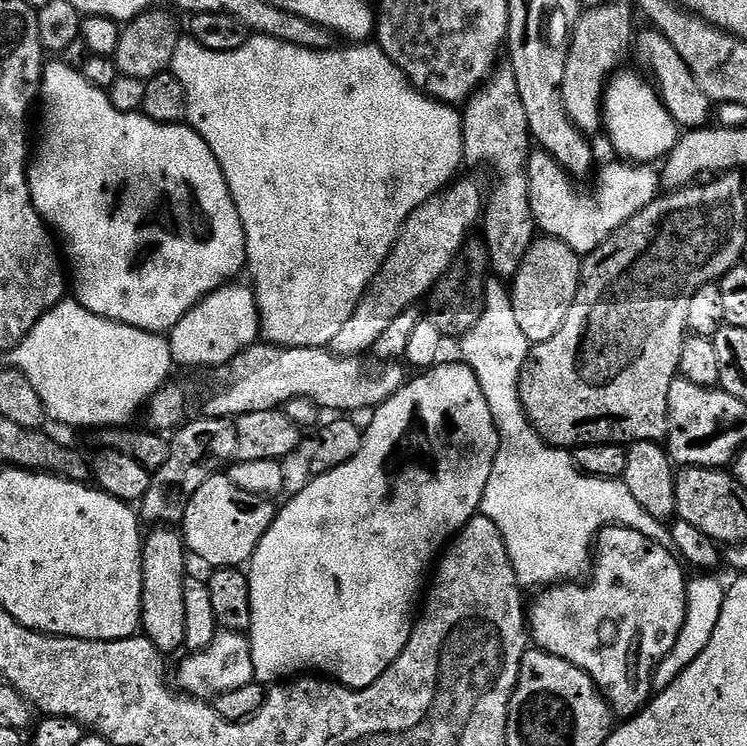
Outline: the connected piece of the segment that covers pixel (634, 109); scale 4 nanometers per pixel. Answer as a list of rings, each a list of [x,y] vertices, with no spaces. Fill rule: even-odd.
[[[617,71],[604,90],[603,131],[608,131],[609,142],[624,155],[621,157],[625,161],[663,161],[676,144],[678,126],[660,101],[660,93],[655,87],[639,71],[624,71]]]

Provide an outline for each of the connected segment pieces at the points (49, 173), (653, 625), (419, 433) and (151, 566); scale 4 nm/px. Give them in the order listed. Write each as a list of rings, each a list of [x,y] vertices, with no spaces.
[[[56,58],[45,63],[44,77],[40,83],[39,103],[44,103],[44,121],[40,124],[40,145],[35,145],[34,155],[28,169],[28,185],[30,198],[49,229],[62,241],[66,249],[66,264],[70,269],[70,288],[74,299],[90,314],[105,316],[107,320],[117,320],[120,324],[134,326],[138,330],[157,334],[171,333],[176,323],[194,306],[198,306],[211,292],[216,292],[235,281],[241,271],[245,271],[248,263],[246,254],[246,234],[242,226],[242,218],[236,209],[234,198],[230,194],[230,186],[224,177],[222,166],[218,166],[218,158],[214,158],[214,150],[187,123],[159,124],[140,112],[119,112],[114,110],[107,91],[95,88],[84,77],[79,68],[66,66],[63,59]]]
[[[606,528],[596,537],[590,579],[584,582],[589,584],[565,582],[551,585],[543,589],[537,595],[540,597],[533,604],[531,601],[527,609],[531,643],[543,652],[566,658],[566,662],[590,674],[613,713],[620,718],[635,716],[651,701],[656,669],[674,650],[686,622],[690,591],[690,585],[684,581],[686,568],[665,548],[656,538],[644,536],[633,528]]]
[[[441,362],[415,376],[418,377],[406,382],[386,403],[371,413],[372,421],[364,428],[362,450],[358,450],[355,458],[346,462],[346,466],[338,466],[338,470],[313,475],[313,480],[285,508],[281,507],[277,511],[270,530],[266,530],[262,542],[258,542],[246,568],[250,582],[250,639],[255,683],[272,686],[297,674],[323,674],[335,680],[337,684],[354,689],[365,688],[378,682],[378,678],[382,678],[382,674],[386,674],[388,667],[396,661],[398,654],[406,650],[406,642],[410,642],[410,634],[418,619],[415,596],[420,591],[425,591],[424,575],[427,574],[428,567],[430,572],[445,545],[480,512],[480,503],[486,494],[486,482],[490,482],[490,470],[494,470],[494,458],[500,449],[500,431],[496,429],[496,423],[490,414],[486,394],[482,394],[482,386],[478,386],[474,370],[463,362]]]
[[[160,526],[143,537],[144,553],[142,554],[142,610],[140,611],[140,627],[158,650],[165,654],[181,651],[186,642],[186,586],[184,579],[190,575],[188,560],[190,553],[184,546],[183,535],[175,527]]]

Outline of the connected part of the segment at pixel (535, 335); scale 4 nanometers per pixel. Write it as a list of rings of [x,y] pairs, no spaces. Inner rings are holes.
[[[551,238],[532,241],[526,258],[522,258],[522,266],[518,266],[518,274],[510,281],[514,314],[529,345],[554,338],[562,322],[566,322],[566,314],[570,314],[570,306],[574,306],[574,298],[578,294],[581,263],[581,256],[570,250],[566,242]]]

